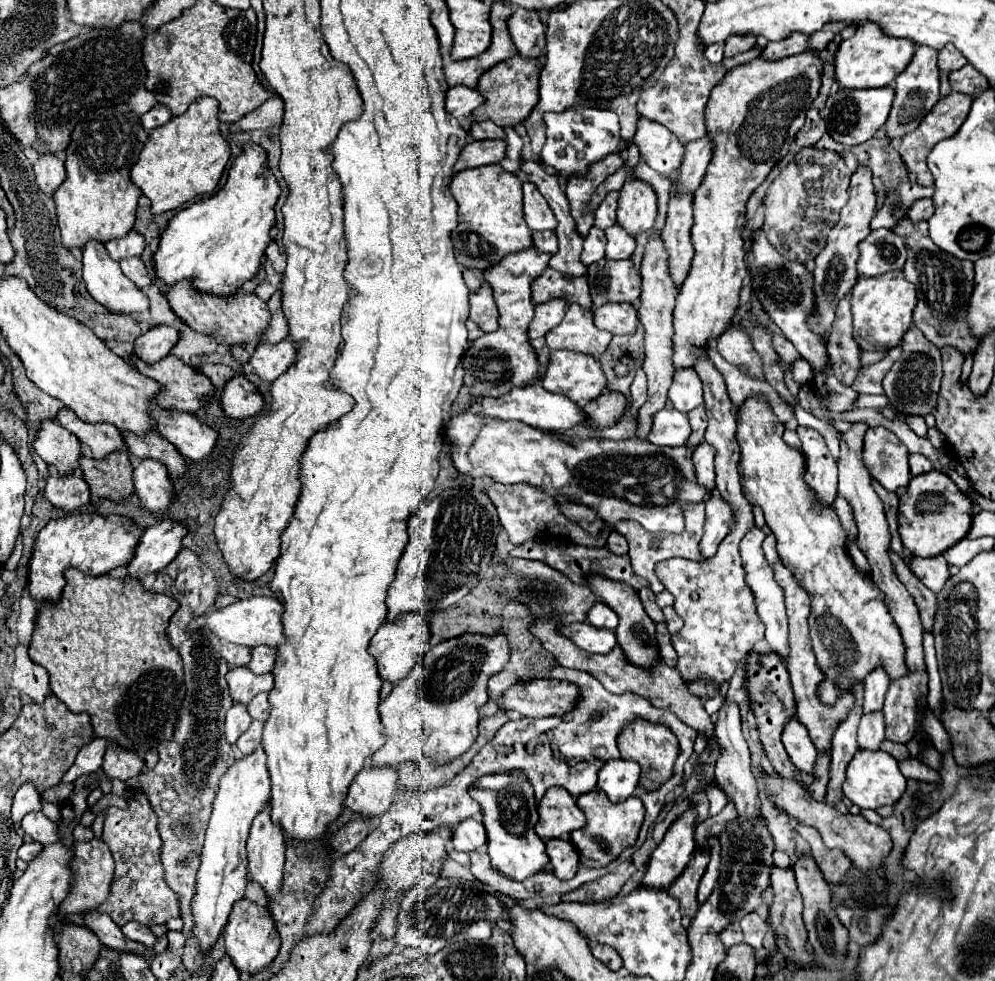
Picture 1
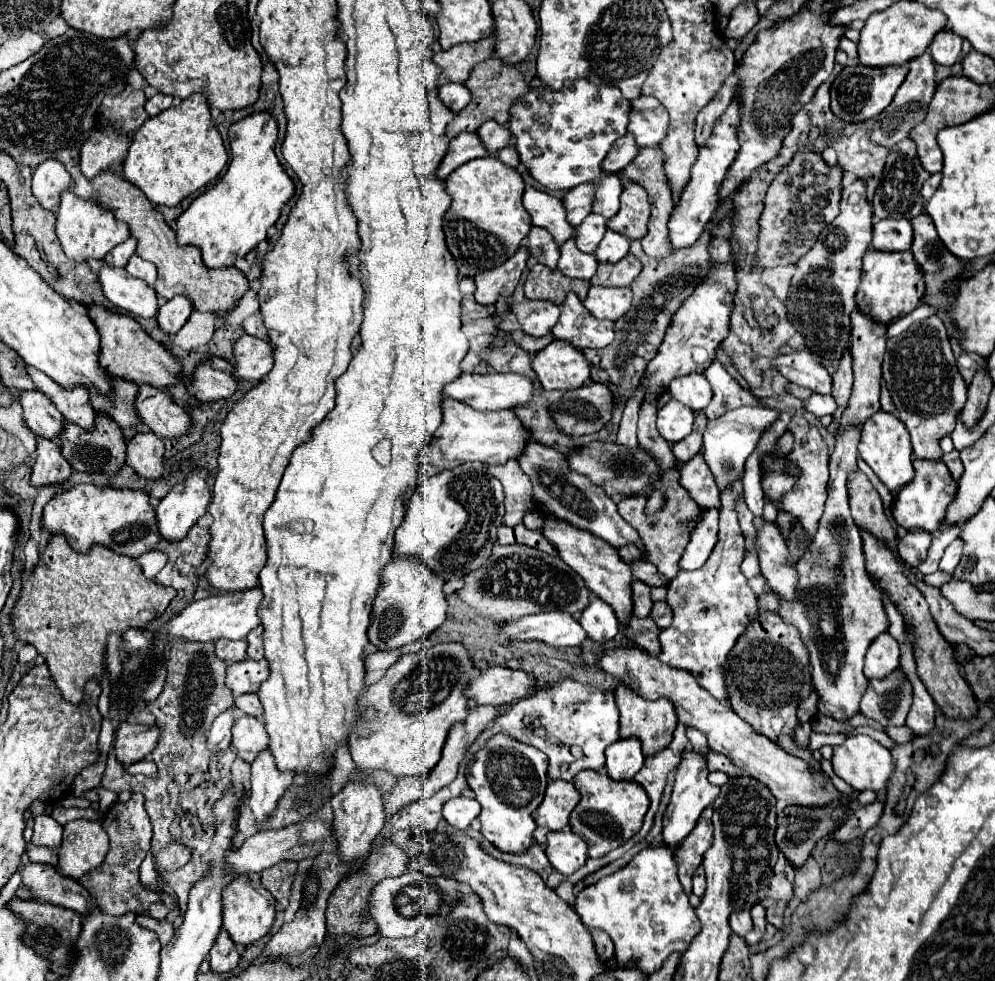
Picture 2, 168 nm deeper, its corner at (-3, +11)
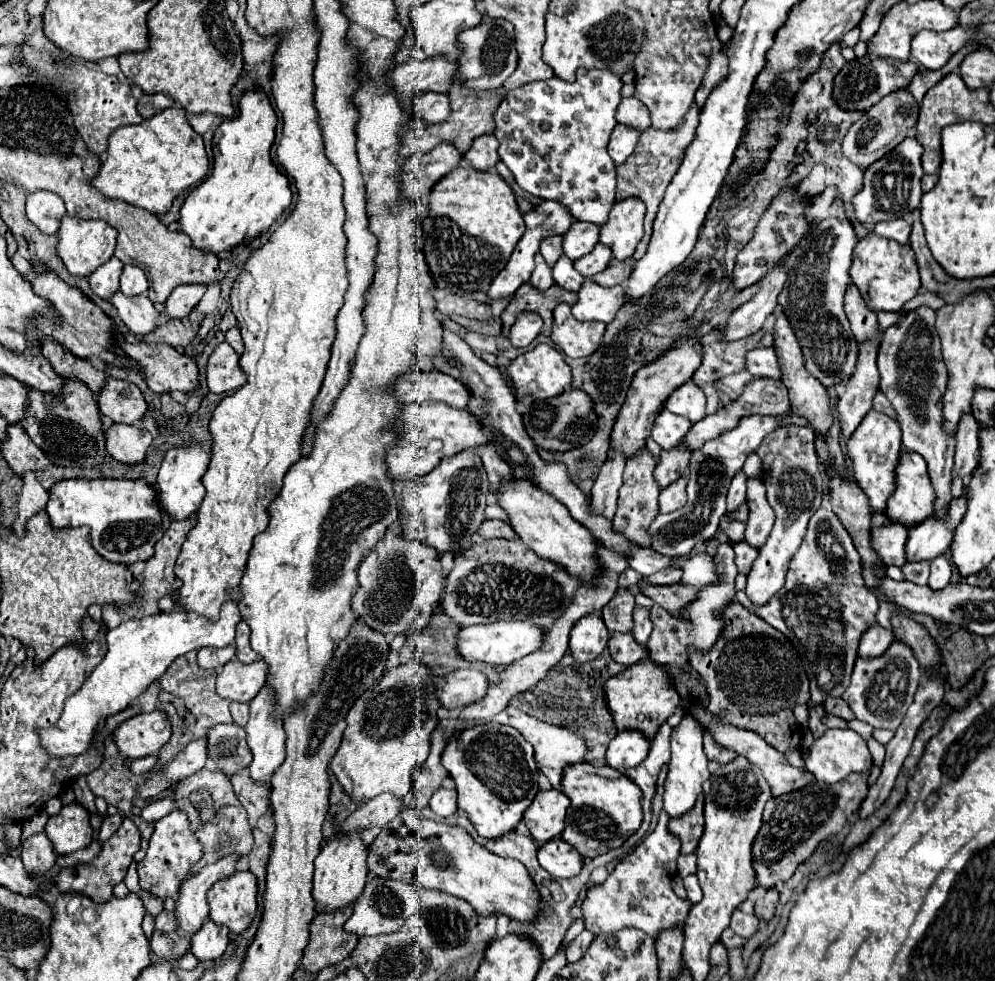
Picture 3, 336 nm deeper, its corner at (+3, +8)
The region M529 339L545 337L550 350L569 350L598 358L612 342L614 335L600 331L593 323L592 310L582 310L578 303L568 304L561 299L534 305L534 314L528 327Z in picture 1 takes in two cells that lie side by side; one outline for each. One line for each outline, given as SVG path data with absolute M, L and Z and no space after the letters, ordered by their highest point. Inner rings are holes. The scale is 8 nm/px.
M555 299L552 302L534 305L534 314L528 327L529 339L544 337L557 327L563 320L567 304L561 299Z
M571 303L567 304L561 323L544 337L550 350L569 350L598 358L614 335L594 325L592 310L582 310L578 303Z

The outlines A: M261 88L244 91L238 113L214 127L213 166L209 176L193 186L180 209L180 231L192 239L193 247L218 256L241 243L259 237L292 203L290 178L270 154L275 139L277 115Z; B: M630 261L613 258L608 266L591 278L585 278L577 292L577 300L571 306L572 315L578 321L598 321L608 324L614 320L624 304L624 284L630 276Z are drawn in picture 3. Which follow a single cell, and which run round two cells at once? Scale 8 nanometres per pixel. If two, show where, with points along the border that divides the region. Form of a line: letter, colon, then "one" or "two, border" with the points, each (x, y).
A: one
B: two, border (591, 278), (603, 286), (623, 285)

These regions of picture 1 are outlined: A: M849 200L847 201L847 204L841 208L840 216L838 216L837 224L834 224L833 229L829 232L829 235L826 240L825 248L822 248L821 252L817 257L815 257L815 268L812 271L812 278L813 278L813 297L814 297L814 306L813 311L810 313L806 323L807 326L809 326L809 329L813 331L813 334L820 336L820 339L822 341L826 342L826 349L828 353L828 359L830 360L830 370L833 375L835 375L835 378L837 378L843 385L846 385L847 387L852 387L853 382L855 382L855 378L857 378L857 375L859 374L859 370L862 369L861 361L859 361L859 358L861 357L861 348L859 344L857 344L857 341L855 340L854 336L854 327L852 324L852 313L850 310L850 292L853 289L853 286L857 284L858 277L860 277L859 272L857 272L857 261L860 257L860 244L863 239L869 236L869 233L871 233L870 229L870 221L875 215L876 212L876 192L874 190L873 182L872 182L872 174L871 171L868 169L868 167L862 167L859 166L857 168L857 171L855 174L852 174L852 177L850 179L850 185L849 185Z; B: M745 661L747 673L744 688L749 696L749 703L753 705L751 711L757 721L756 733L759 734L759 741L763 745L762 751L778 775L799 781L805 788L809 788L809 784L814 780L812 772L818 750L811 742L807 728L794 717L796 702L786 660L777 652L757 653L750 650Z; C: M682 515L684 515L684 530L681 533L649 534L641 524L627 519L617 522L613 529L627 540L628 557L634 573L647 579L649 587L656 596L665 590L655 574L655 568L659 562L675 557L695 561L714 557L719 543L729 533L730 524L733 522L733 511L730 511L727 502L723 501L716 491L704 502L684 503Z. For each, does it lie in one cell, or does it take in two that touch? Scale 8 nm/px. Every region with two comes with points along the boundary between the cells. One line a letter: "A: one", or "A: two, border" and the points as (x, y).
A: two, border (849, 294), (836, 306), (827, 342)
B: two, border (793, 715), (783, 726), (781, 741), (788, 758), (800, 770), (811, 773)
C: two, border (704, 502), (703, 530), (697, 543), (697, 550), (702, 559)

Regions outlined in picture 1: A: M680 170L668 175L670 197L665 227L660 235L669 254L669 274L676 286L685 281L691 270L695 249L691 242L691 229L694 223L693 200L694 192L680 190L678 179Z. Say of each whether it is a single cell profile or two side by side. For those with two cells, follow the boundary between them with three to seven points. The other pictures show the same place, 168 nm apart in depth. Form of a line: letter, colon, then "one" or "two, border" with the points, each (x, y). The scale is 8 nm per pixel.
A: one

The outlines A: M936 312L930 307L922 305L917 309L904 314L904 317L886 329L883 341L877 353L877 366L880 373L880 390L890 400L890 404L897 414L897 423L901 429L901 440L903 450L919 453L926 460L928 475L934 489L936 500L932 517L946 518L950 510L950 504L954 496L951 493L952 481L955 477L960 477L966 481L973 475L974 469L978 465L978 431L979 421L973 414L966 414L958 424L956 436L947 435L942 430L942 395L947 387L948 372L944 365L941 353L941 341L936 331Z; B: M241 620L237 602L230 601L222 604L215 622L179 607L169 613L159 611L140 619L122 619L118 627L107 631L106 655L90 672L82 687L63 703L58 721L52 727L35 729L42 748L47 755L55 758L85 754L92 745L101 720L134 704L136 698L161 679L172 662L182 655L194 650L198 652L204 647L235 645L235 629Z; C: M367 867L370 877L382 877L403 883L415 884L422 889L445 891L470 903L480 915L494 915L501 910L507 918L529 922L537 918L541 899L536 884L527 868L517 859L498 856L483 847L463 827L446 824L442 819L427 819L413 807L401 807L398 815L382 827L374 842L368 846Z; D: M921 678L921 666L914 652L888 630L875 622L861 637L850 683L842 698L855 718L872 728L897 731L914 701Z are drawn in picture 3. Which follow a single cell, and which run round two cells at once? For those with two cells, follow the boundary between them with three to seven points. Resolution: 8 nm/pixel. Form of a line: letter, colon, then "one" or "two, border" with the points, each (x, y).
A: two, border (955, 436), (952, 468), (954, 475)
B: one
C: one
D: two, border (895, 638), (881, 654), (873, 657), (858, 655)

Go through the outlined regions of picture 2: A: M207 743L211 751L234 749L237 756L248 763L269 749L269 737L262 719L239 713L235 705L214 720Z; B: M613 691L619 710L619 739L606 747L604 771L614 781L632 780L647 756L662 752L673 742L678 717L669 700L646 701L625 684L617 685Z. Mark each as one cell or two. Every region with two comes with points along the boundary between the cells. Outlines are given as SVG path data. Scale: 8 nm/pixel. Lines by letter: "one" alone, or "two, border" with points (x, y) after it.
A: two, border (238, 712), (234, 717), (231, 727), (230, 746), (232, 748)
B: two, border (619, 737), (633, 736), (636, 738), (641, 743), (642, 752), (646, 756)

